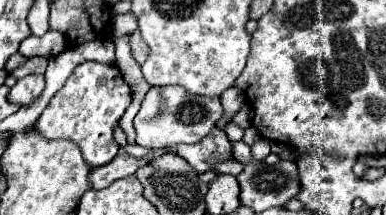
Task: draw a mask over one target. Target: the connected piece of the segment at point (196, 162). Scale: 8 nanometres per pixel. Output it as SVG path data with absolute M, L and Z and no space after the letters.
M215 127L199 143L177 145L177 155L181 155L197 173L203 173L209 171L217 161L227 161L231 157L231 143L225 131Z

